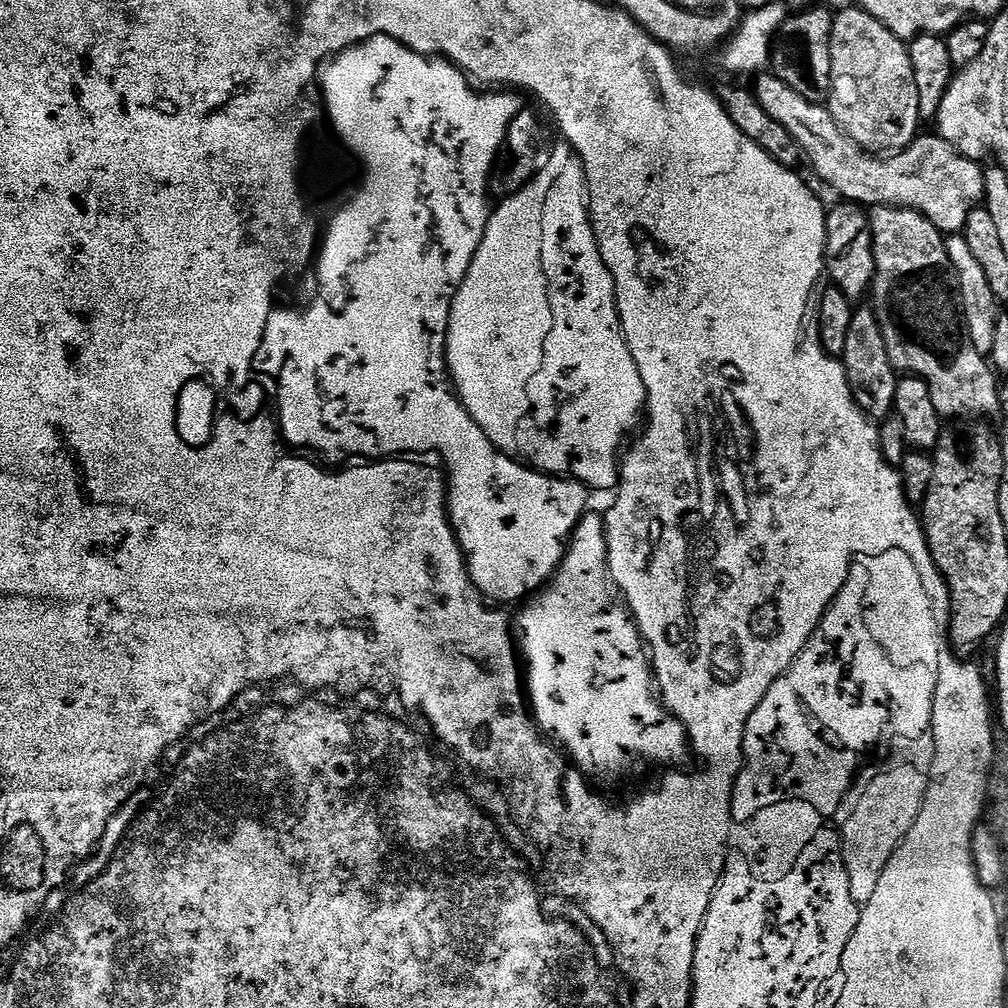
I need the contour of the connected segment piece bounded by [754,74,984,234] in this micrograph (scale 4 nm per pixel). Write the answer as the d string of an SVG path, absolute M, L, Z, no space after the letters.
M768 74L755 77L754 86L762 110L790 130L803 159L812 163L817 178L825 180L840 195L837 197L861 206L913 208L930 218L939 232L963 233L966 218L970 218L974 208L981 207L984 198L984 168L977 161L963 156L938 134L917 135L908 147L881 158L853 144L824 104L802 98L802 94L798 94L798 90L790 87L786 80L781 80L779 75L764 75Z

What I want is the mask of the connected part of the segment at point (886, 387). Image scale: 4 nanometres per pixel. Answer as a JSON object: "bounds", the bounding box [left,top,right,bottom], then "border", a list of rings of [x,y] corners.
{"bounds":[842,307,898,422],"border":[[[857,307],[853,311],[842,359],[844,368],[848,371],[848,385],[860,409],[877,422],[887,420],[894,412],[894,390],[898,373],[890,362],[890,354],[886,351],[886,338],[882,338],[882,326],[876,317],[875,308]]]}

